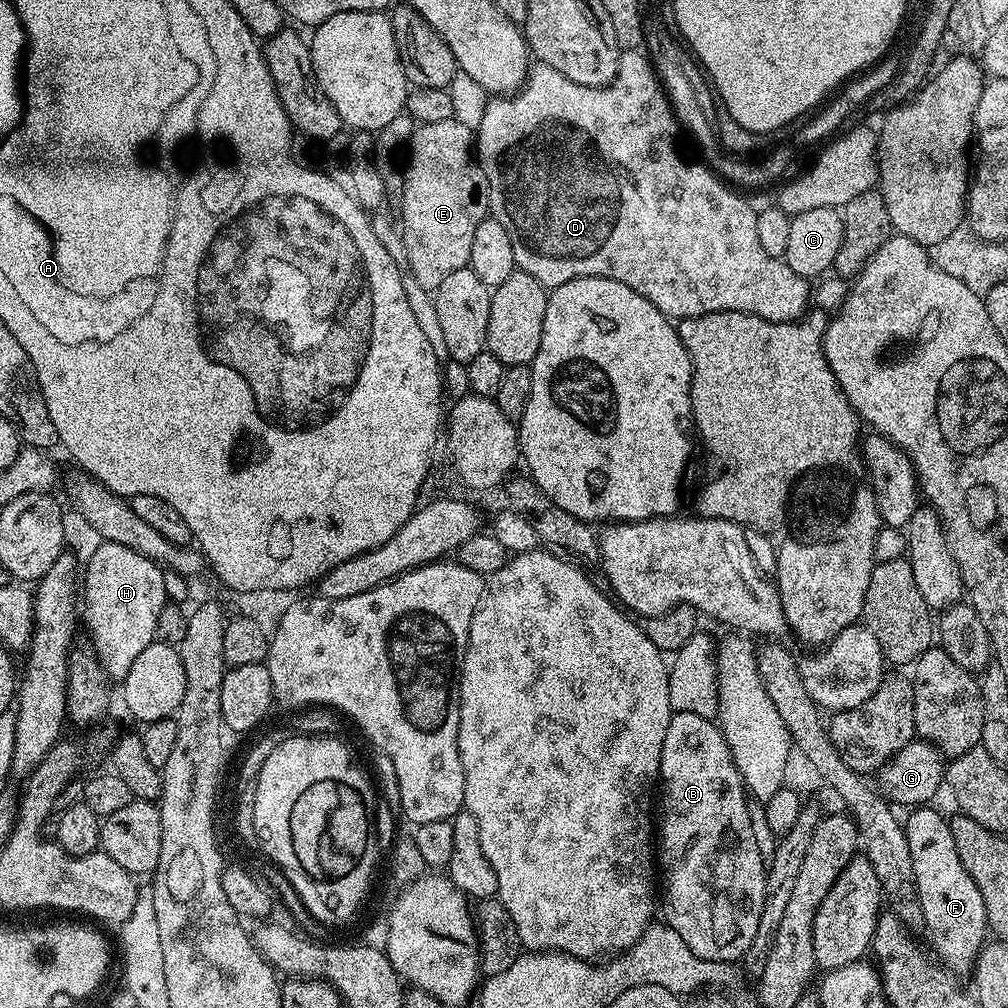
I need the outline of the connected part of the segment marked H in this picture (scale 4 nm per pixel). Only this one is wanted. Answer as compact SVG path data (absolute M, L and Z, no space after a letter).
M107 542L97 545L88 569L82 572L82 624L92 635L91 647L109 681L123 682L138 654L156 640L158 614L162 614L168 596L161 565L130 550L130 546Z

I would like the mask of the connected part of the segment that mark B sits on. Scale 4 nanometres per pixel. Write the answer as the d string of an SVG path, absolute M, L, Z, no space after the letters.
M673 711L670 726L666 726L666 738L662 741L658 781L658 864L662 869L662 912L664 908L663 919L668 927L673 928L682 938L682 942L686 942L686 946L690 946L690 950L694 950L694 954L698 954L698 958L703 960L739 961L750 949L758 931L759 916L763 908L766 857L760 852L761 841L756 841L756 836L752 833L752 816L748 813L747 803L749 804L749 801L746 799L744 783L734 766L730 746L720 730L719 723L698 714Z

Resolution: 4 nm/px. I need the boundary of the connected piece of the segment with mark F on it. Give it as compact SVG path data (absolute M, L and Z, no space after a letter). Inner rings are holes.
M916 806L903 821L906 842L910 846L910 859L914 861L914 882L918 886L918 898L922 906L922 918L926 937L932 943L935 959L949 973L971 973L972 965L989 931L986 906L974 878L970 878L961 859L958 846L954 846L954 834L945 815L931 806ZM936 951L936 952L935 952Z

